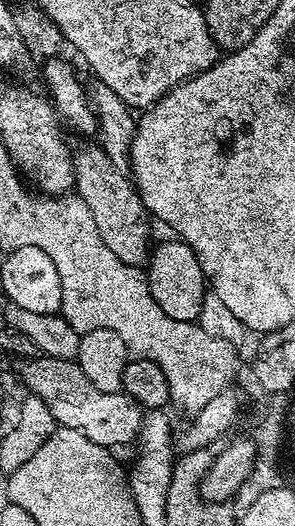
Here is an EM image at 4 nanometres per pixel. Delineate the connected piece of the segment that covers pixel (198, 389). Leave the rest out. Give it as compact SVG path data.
M129 267L126 271L120 271L120 275L112 275L112 271L108 271L108 279L104 279L104 275L80 275L80 279L65 279L62 286L62 316L65 321L81 333L99 327L114 329L114 333L122 337L133 356L148 359L161 367L169 385L172 407L181 407L184 411L197 413L206 405L210 405L210 401L214 401L214 397L218 397L220 392L229 386L228 382L235 377L235 349L226 340L215 339L206 328L200 327L199 322L187 323L174 321L174 317L166 317L166 313L158 309L154 297L148 292L145 276L137 268Z

